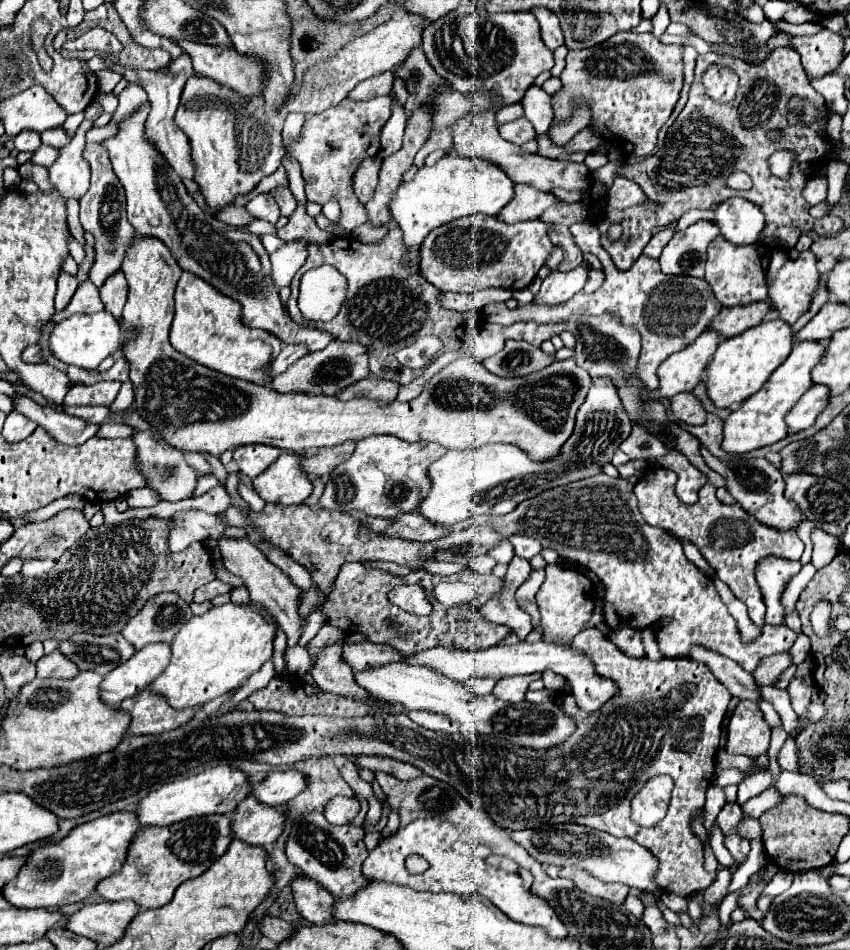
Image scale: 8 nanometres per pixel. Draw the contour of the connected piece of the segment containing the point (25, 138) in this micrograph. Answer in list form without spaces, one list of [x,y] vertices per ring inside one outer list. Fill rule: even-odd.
[[[26,130],[14,138],[14,144],[16,144],[16,150],[20,150],[20,152],[36,152],[42,146],[42,140],[40,140],[38,132]]]

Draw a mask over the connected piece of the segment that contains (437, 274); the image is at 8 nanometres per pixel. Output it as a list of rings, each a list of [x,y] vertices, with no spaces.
[[[472,214],[434,228],[422,242],[420,270],[440,290],[474,292],[484,288],[526,288],[556,248],[548,236],[552,224],[542,220],[506,224],[496,216]]]

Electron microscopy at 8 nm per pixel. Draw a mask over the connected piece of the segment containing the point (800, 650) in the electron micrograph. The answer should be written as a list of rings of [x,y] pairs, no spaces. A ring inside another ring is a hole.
[[[800,634],[798,640],[794,642],[794,648],[790,650],[794,664],[802,664],[810,656],[810,638],[806,634]]]

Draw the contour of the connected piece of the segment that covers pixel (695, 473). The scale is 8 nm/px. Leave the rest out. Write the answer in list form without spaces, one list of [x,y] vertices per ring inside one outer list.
[[[668,452],[666,456],[656,460],[658,466],[664,466],[668,470],[674,470],[678,475],[675,492],[678,498],[685,504],[693,504],[698,500],[698,490],[708,484],[708,478],[704,472],[700,472],[686,456],[680,452]]]

